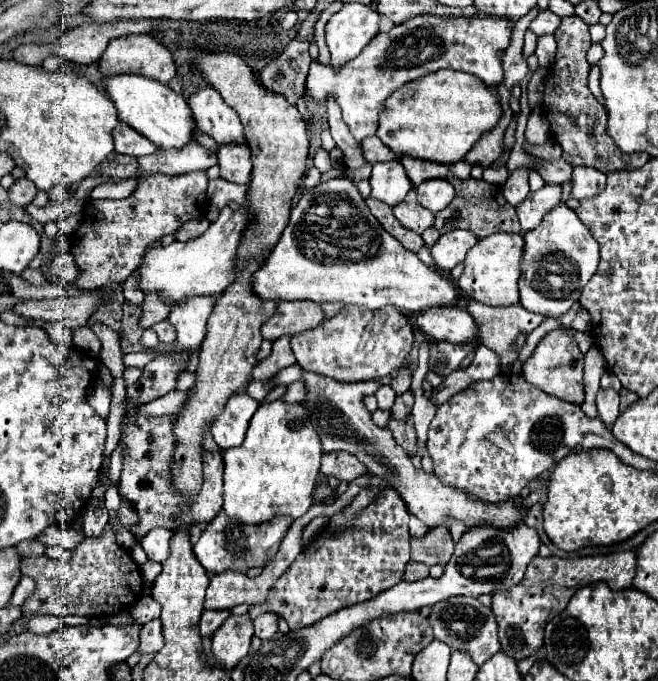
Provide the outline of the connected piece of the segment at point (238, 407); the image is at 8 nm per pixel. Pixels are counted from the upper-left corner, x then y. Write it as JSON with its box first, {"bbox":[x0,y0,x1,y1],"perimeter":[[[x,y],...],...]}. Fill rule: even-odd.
{"bbox":[212,393,258,449],"perimeter":[[[236,393],[228,399],[222,415],[216,417],[212,427],[212,437],[220,445],[220,449],[236,447],[244,441],[244,431],[258,409],[258,401],[254,401],[248,393]]]}

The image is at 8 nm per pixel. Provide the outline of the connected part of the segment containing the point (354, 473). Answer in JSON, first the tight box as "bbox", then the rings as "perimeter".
{"bbox":[322,451,368,481],"perimeter":[[[332,451],[322,455],[322,475],[336,477],[340,481],[354,481],[364,475],[368,469],[348,451]]]}

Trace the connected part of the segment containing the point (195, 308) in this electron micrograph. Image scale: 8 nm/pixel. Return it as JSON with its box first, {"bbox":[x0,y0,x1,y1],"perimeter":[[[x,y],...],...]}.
{"bbox":[168,297,216,351],"perimeter":[[[214,297],[190,299],[180,307],[174,307],[174,311],[170,311],[168,321],[176,329],[176,345],[180,349],[184,351],[200,349],[200,343],[206,335],[206,319],[210,317],[214,303],[216,303]]]}

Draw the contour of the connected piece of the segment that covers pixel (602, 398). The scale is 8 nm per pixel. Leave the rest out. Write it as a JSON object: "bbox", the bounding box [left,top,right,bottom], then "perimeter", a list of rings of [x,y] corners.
{"bbox":[596,389,620,427],"perimeter":[[[600,389],[596,395],[596,405],[598,405],[598,417],[610,427],[616,417],[620,415],[618,409],[618,393],[614,389]]]}

